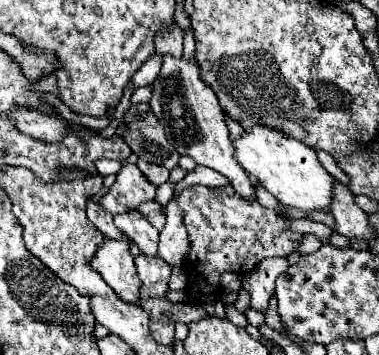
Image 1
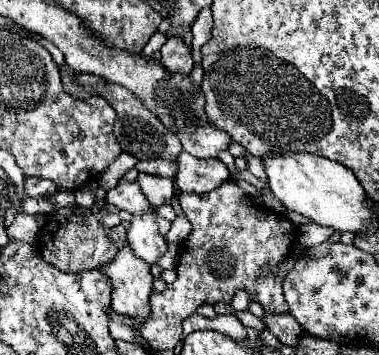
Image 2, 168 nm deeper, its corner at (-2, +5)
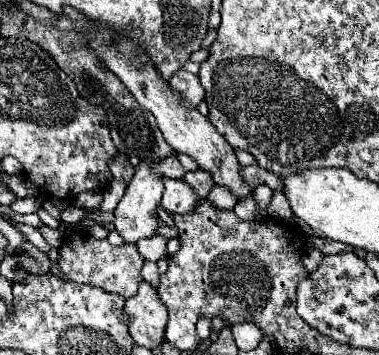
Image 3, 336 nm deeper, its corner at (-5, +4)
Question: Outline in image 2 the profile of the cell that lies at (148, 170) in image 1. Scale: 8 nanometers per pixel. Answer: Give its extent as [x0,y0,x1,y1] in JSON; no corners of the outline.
[136,160,176,178]

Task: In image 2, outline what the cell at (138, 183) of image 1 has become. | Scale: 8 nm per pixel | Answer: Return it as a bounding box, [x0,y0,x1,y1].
[136,172,174,208]

